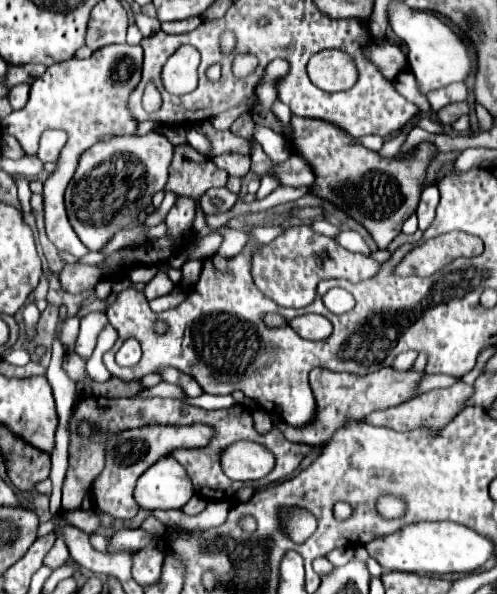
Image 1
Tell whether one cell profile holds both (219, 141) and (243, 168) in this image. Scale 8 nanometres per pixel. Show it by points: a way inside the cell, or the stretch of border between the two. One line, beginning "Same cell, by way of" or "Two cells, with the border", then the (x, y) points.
Two cells, with the border (212, 158), (215, 156), (226, 154), (236, 154), (250, 157)

